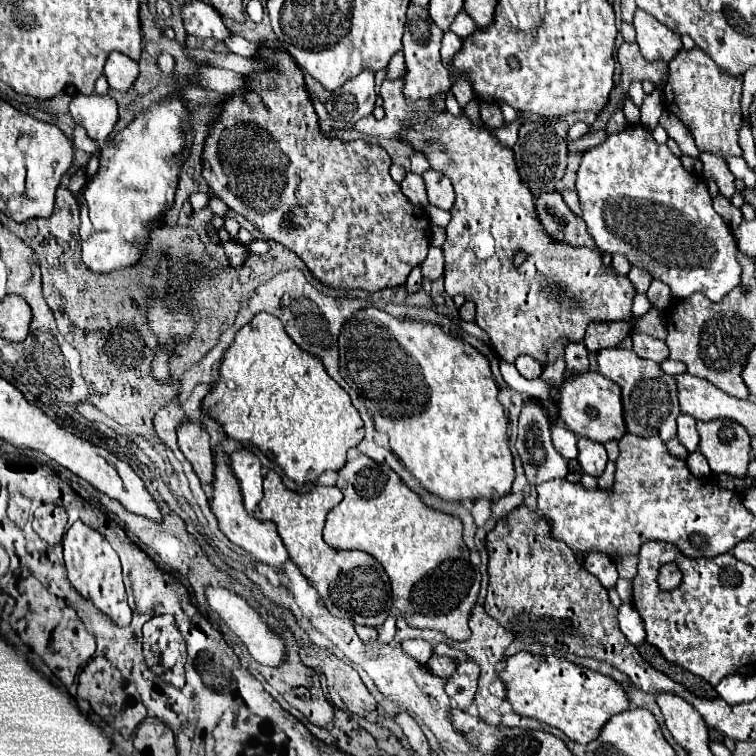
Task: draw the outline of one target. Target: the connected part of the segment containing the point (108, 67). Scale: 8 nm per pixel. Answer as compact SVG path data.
M112 53L104 65L104 77L106 77L110 89L128 91L138 75L136 69L138 69L138 65L134 61L128 61L122 53Z

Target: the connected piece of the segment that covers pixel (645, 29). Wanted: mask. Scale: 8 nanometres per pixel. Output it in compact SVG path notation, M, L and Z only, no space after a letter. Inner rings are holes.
M636 9L634 13L634 29L640 53L648 61L670 63L682 49L680 37L642 9Z

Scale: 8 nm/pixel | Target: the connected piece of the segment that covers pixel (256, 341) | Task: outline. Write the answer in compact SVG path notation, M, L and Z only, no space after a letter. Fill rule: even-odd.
M268 313L256 315L236 333L220 365L220 381L202 401L202 413L220 423L230 439L258 447L296 485L312 483L328 469L340 471L346 463L346 451L364 439L364 423L350 395L326 373L320 359L300 351L284 331L282 321Z

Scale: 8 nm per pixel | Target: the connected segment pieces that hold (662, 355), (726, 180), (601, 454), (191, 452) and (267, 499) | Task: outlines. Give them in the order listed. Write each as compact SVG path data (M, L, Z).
M632 335L632 341L634 341L636 355L640 355L642 359L652 359L656 363L668 359L668 347L664 341L654 339L650 335Z
M700 153L700 161L704 165L702 167L702 175L706 179L712 179L718 185L720 193L724 197L731 199L734 191L738 191L738 189L734 185L735 177L732 175L732 171L728 169L728 163L724 159L716 157L716 155L704 155L704 153Z
M586 437L578 439L578 463L584 473L600 477L606 467L606 461L608 461L608 457L606 457L604 445L590 441Z
M184 421L178 427L178 447L192 463L200 483L210 487L214 483L214 457L210 449L210 435L198 425Z
M270 471L264 479L264 499L256 507L254 517L276 523L290 559L298 565L300 573L312 583L312 587L316 587L322 603L332 615L350 617L356 625L380 629L392 609L390 579L382 565L364 551L336 551L322 539L326 515L340 501L342 493L338 487L318 485L310 493L294 493L284 487L280 475Z

